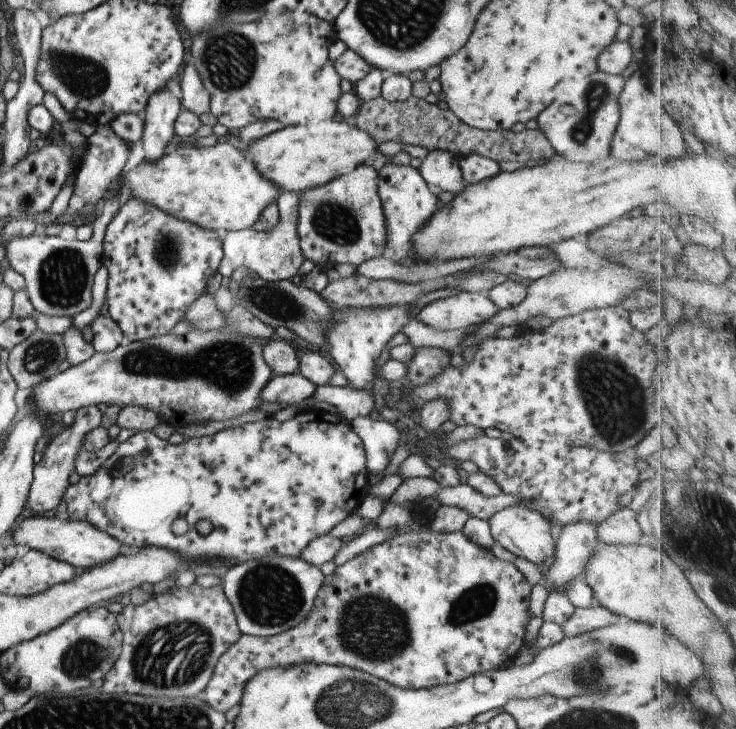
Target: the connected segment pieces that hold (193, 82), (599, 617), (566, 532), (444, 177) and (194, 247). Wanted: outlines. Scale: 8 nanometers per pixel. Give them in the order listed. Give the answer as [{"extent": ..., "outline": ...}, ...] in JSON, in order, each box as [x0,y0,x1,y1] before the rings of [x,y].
[{"extent":[180,63,210,115],"outline":[[[192,63],[184,66],[183,80],[180,80],[183,94],[182,104],[190,112],[200,115],[210,110],[210,95],[206,90],[196,67]]]},{"extent":[562,602,617,637],"outline":[[[593,602],[588,608],[575,607],[562,630],[566,637],[575,637],[614,625],[617,621],[617,615],[598,602]]]},{"extent":[545,520,599,592],"outline":[[[579,520],[565,524],[555,543],[556,561],[548,573],[545,586],[548,592],[558,589],[565,592],[568,582],[585,573],[585,562],[599,542],[599,524]]]},{"extent":[419,149,466,193],"outline":[[[444,149],[431,150],[423,158],[419,171],[435,193],[460,192],[466,184],[459,165],[460,157]]]},{"extent":[101,198,223,342],"outline":[[[128,198],[122,202],[106,227],[101,263],[109,272],[105,300],[108,314],[122,329],[126,342],[166,335],[181,320],[192,302],[203,294],[208,278],[217,273],[223,255],[223,239],[219,231],[177,219],[138,199]]]}]

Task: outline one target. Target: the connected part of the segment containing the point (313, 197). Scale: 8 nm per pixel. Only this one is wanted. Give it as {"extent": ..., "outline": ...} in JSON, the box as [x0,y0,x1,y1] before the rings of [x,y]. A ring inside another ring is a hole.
{"extent":[297,163,388,272],"outline":[[[362,163],[356,170],[350,170],[322,186],[302,192],[297,210],[297,233],[305,259],[327,272],[335,265],[346,263],[358,267],[366,260],[383,256],[388,241],[387,218],[377,191],[378,175],[372,165]]]}

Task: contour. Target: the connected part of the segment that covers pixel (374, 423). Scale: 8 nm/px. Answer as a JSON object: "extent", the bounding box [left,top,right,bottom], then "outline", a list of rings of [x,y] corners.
{"extent":[350,417,404,478],"outline":[[[358,417],[350,424],[364,443],[366,468],[371,478],[386,468],[398,445],[403,443],[404,433],[390,423],[371,417]]]}

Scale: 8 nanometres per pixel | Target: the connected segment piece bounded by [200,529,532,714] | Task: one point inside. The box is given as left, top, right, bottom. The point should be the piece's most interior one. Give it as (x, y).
(421, 609)

